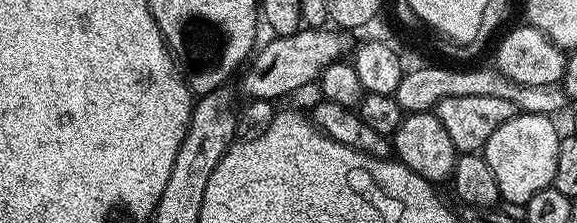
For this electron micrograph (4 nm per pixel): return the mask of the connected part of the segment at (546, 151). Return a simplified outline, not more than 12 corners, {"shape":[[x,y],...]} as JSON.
{"shape":[[516,114],[484,155],[498,195],[525,206],[551,187],[560,131]]}

